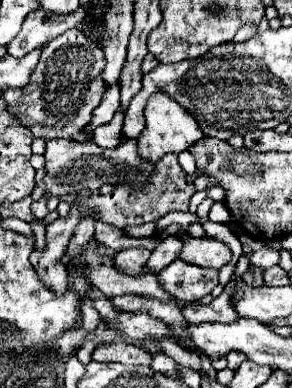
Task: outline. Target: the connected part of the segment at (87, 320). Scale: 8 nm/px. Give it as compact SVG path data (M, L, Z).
M82 298L82 306L80 306L80 310L82 310L82 328L86 328L88 332L92 332L98 324L100 324L100 316L98 316L98 312L96 312L96 308L92 306L92 298Z

